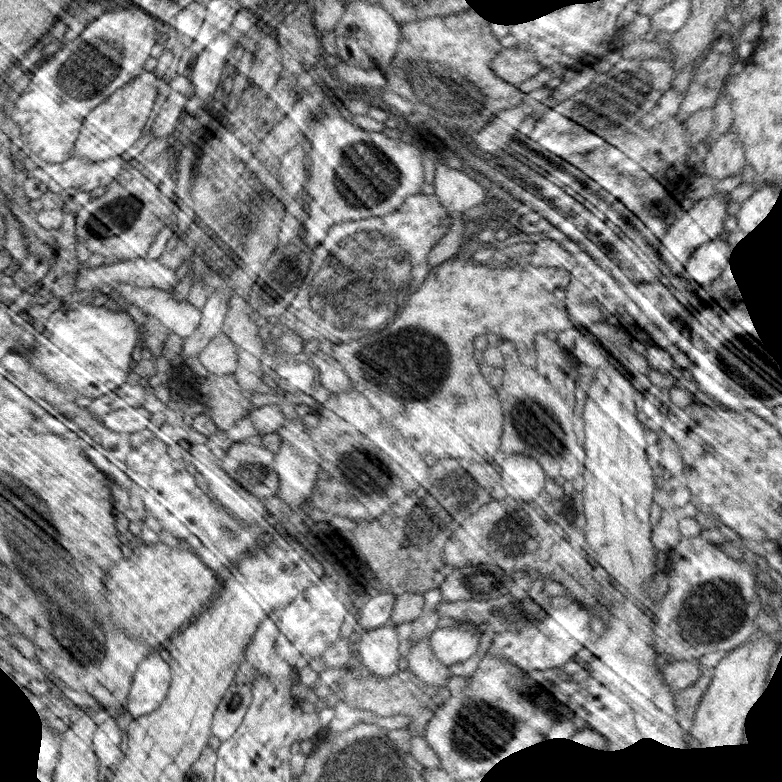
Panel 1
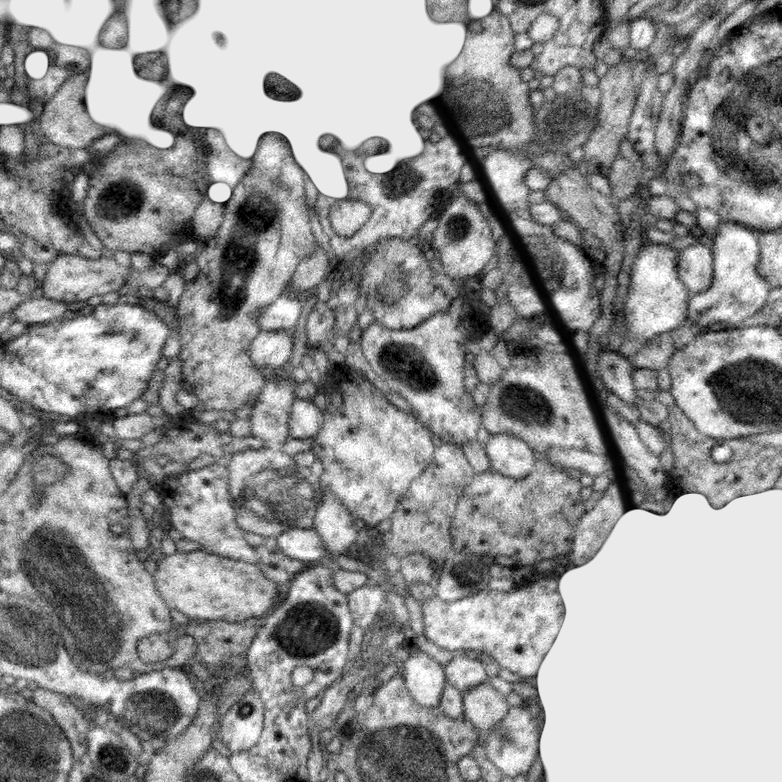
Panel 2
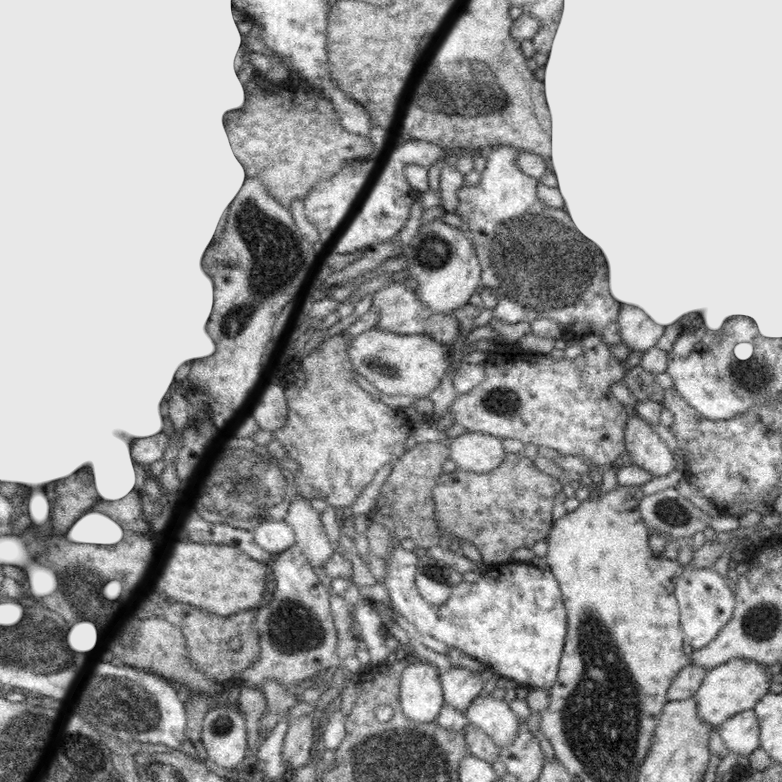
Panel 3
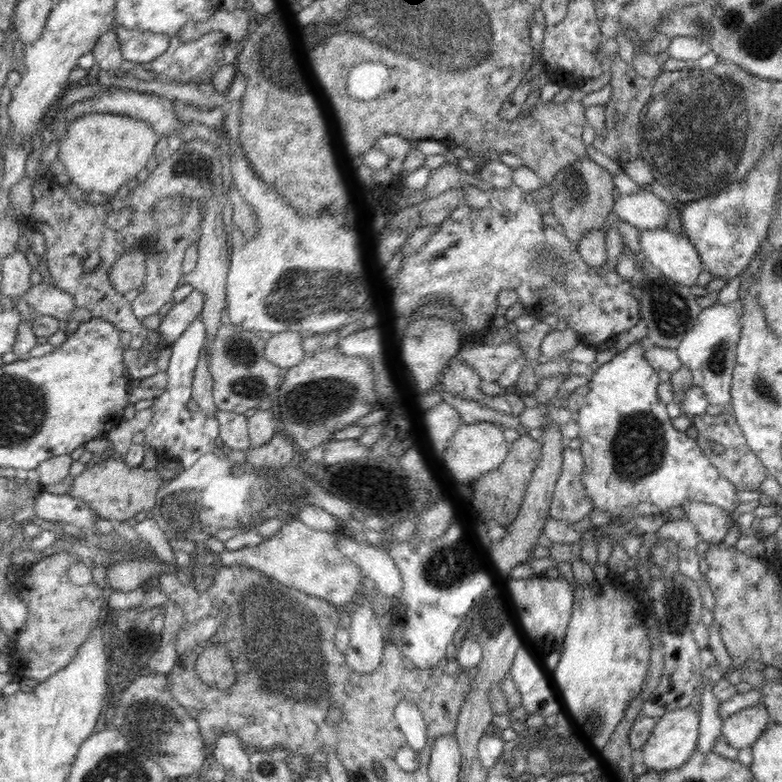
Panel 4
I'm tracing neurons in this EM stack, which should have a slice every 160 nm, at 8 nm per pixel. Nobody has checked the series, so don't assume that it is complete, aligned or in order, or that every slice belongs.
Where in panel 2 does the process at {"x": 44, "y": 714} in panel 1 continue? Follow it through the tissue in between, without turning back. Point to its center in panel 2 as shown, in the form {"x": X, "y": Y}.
{"x": 67, "y": 714}

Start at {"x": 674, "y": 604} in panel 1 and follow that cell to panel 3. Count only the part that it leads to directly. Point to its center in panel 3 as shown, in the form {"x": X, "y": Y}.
{"x": 706, "y": 603}

